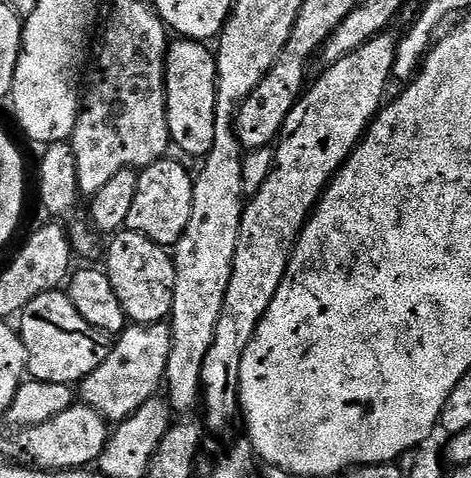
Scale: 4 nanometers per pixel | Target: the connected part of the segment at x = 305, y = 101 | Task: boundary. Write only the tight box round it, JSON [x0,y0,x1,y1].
[200,32,398,430]

